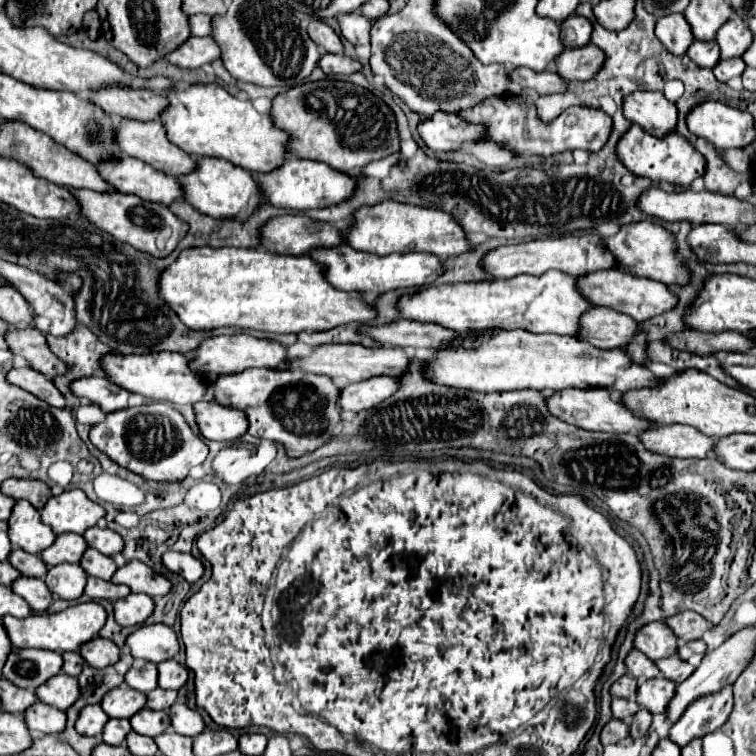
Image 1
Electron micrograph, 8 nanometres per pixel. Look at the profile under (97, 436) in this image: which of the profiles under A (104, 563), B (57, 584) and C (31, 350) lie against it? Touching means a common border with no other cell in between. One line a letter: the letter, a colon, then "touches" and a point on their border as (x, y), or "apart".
A: apart
B: apart
C: apart

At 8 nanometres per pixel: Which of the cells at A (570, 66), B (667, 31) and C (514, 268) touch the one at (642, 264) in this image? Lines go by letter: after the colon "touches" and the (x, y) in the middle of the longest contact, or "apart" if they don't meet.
A: apart
B: apart
C: touches (608, 251)

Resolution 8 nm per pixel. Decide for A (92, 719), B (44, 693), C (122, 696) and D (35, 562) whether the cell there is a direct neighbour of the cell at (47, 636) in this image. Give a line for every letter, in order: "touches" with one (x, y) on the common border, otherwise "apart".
A: apart
B: apart
C: apart
D: apart

